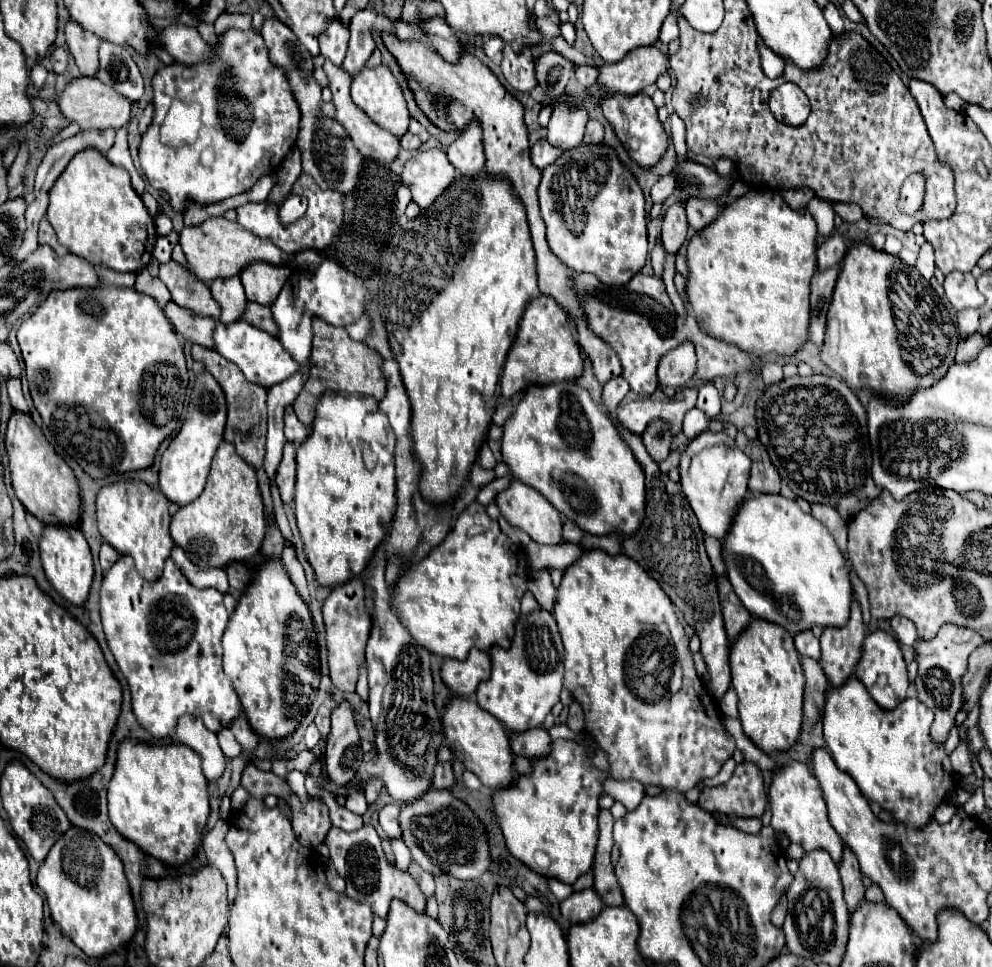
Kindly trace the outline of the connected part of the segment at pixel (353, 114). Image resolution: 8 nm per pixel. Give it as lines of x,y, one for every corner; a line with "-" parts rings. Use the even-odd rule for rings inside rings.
325,63
323,69
325,69
327,77
329,77
329,89
333,91
333,103
335,103
335,109
337,109
335,117
337,117
339,123
347,129
347,133
349,133
351,139
353,139
353,143
359,147
361,155
363,155
365,159
383,161
383,163
395,161
397,155
399,155
399,139
393,137
391,133
385,133
379,125
371,123
371,119
369,119
369,117
367,117
367,115
351,101
351,97
349,97
351,77
349,77
341,67
337,67
337,65
333,65
333,63

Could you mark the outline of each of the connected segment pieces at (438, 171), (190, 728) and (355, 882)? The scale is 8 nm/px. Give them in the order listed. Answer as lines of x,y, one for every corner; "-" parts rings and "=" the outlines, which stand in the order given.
431,149
405,165
401,181
411,187
413,201
425,209
457,181
457,171
441,149
=
183,715
177,723
175,729
175,737
179,743
189,745
195,753
201,755
203,761
203,773
207,777
207,781
217,781
223,771
225,771
225,755
217,743
217,735
211,733
201,717
193,717
193,715
=
365,823
357,831
343,831
339,827
331,827
325,837
325,843
329,847
329,859
335,865
337,873
345,879
347,895
353,901
371,905
373,913
381,919
387,917
389,903
393,899
399,899
399,901
411,905
411,909
415,909
417,913
425,913
425,897
423,897
419,885
407,871
399,871
397,867
387,865
385,855
381,851
381,839
371,825

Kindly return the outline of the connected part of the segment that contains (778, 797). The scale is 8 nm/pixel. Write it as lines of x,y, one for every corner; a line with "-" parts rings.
793,761
781,771
775,771
773,783
769,789
769,803
773,809
771,827
775,831
785,831
785,835
793,843
803,845
805,851
825,849
833,857
833,861
839,865
839,857
843,857
845,843
839,837
839,833
835,833
833,825
829,823
827,805
823,803
823,791
819,789
819,781
815,781
815,775
809,771
805,763

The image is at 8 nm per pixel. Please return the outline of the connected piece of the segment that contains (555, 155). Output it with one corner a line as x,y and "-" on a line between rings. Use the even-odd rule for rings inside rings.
539,139
531,149
531,161
539,171
543,171
547,165
555,163
555,159
559,159
561,155
563,155
563,151
555,149
547,139

